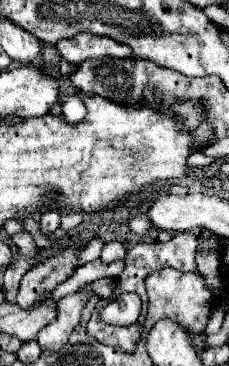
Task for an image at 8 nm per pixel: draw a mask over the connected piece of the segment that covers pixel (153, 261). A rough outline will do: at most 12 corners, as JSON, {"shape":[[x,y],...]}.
{"shape":[[194,233],[166,243],[138,243],[126,253],[120,293],[138,293],[146,311],[144,277],[162,269],[196,271]]}

